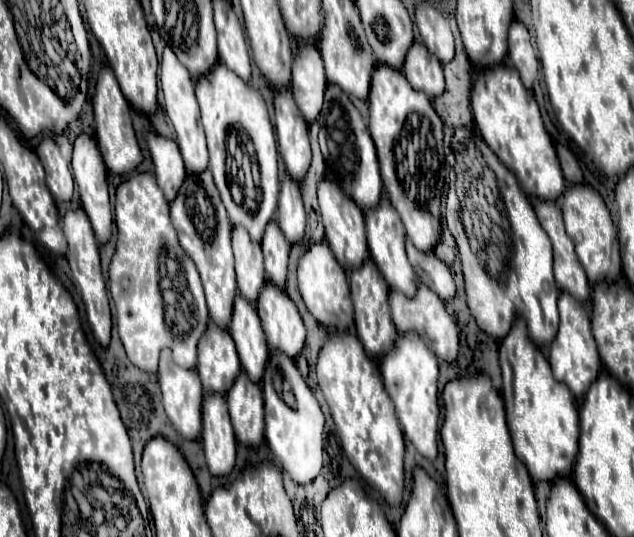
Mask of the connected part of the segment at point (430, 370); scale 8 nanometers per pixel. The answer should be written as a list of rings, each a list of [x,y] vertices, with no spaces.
[[[409,332],[397,338],[397,346],[381,362],[381,374],[387,394],[395,404],[399,426],[405,438],[429,460],[437,458],[437,420],[439,420],[439,398],[437,398],[437,376],[439,362],[425,342]]]

